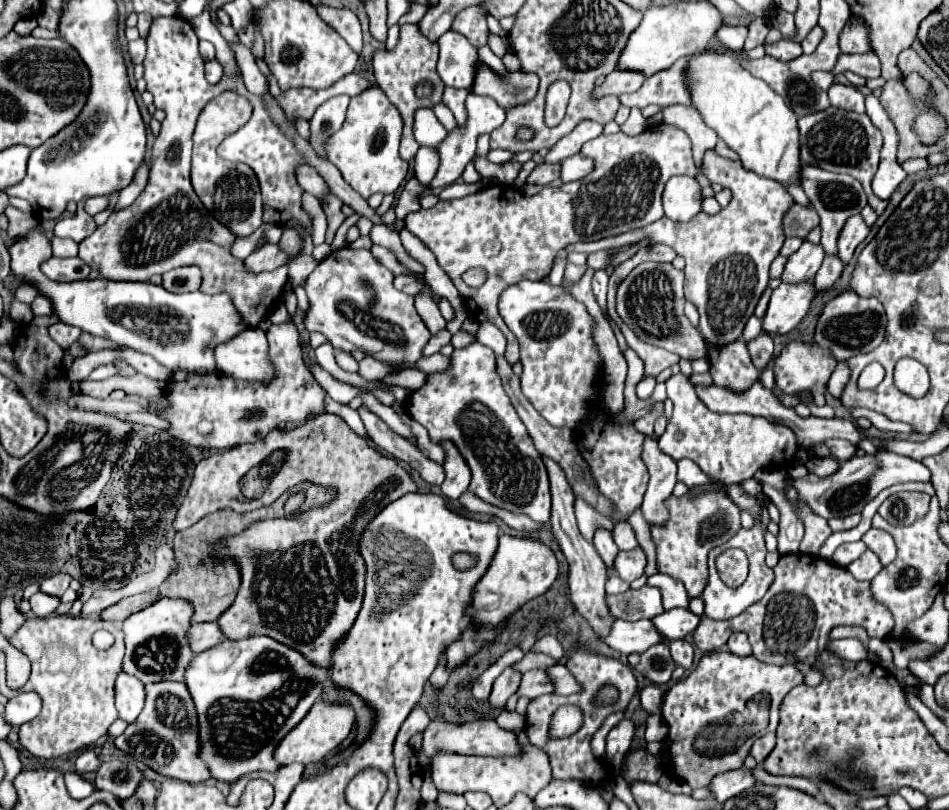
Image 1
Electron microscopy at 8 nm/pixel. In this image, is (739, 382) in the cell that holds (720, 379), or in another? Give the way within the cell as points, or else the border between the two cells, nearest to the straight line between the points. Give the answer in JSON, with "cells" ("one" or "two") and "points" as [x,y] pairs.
{"cells":"one","points":[[730,383]]}

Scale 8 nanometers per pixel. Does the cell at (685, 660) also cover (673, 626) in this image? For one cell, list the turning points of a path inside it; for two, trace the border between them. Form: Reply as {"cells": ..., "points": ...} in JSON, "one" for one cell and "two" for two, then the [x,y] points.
{"cells":"two","points":[[668,643],[672,642],[673,640],[686,639]]}

